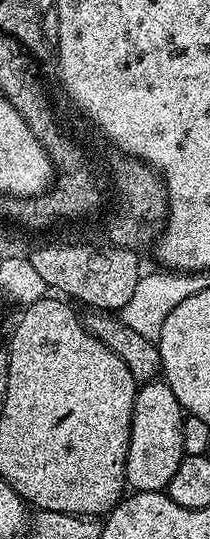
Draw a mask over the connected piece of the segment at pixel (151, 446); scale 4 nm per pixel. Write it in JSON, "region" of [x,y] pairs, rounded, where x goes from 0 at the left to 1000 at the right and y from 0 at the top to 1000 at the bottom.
{"region":[[[719,705],[657,714],[633,746],[624,811],[605,844],[605,896],[643,913],[767,913],[843,879],[843,865],[871,855],[862,798],[881,766],[843,746],[843,731],[800,716],[790,705]]]}

